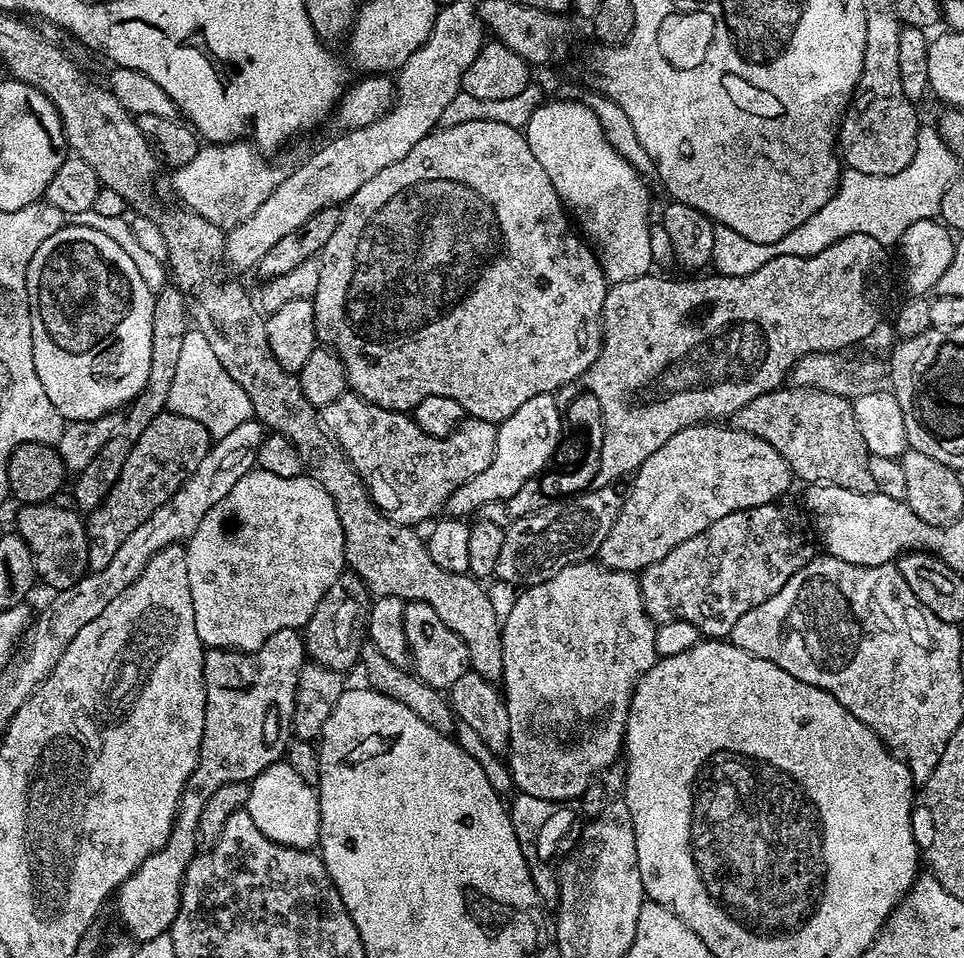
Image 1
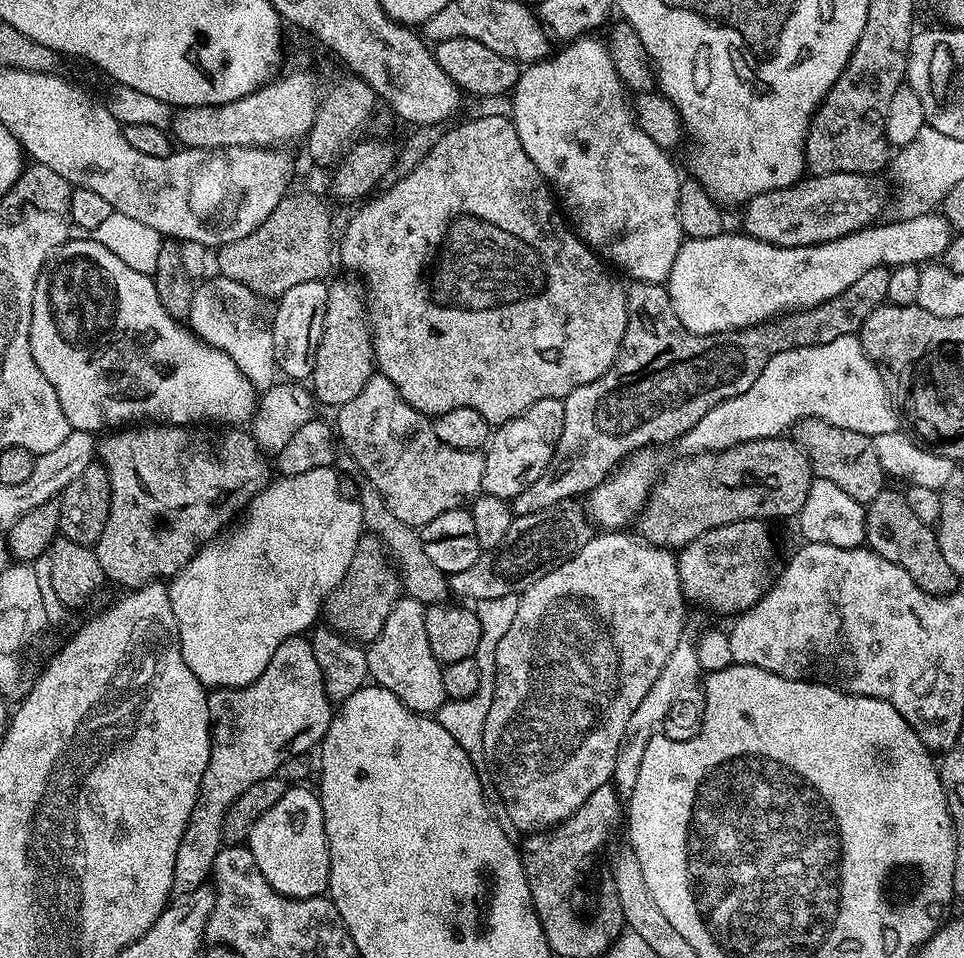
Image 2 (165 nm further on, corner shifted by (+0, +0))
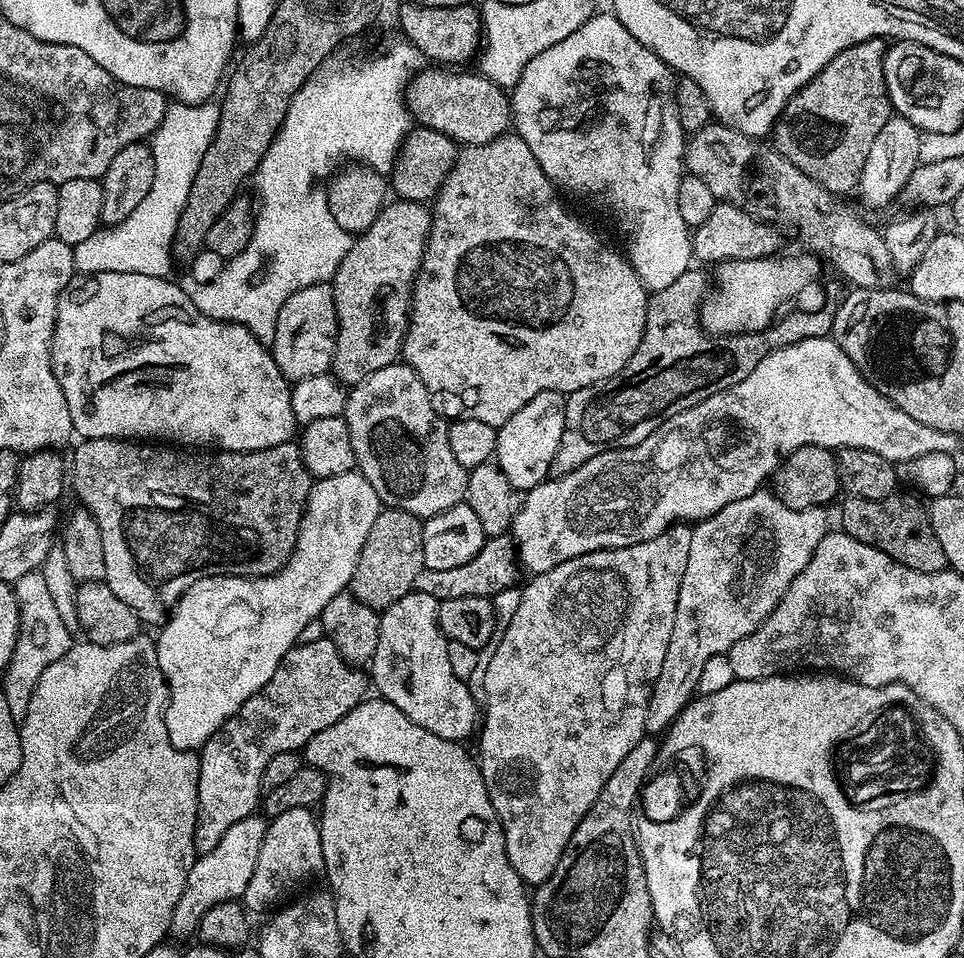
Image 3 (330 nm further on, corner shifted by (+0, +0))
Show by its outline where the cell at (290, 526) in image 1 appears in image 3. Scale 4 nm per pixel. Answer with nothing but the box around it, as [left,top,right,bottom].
[155,470,382,752]

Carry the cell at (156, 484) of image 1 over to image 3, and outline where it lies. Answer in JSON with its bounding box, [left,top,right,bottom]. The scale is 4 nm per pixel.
[70,438,314,626]

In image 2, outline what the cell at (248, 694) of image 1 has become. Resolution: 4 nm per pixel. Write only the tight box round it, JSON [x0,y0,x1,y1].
[172,635,334,898]

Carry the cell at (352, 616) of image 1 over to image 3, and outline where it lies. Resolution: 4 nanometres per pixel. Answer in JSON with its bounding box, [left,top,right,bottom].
[350,507,425,610]

